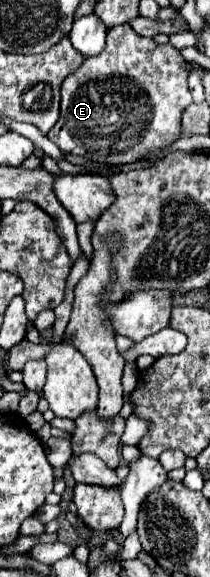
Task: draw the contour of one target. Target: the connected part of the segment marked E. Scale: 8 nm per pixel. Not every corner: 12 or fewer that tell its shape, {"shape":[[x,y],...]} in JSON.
{"shape":[[129,24],[61,86],[47,138],[133,164],[181,138],[187,62]]}

